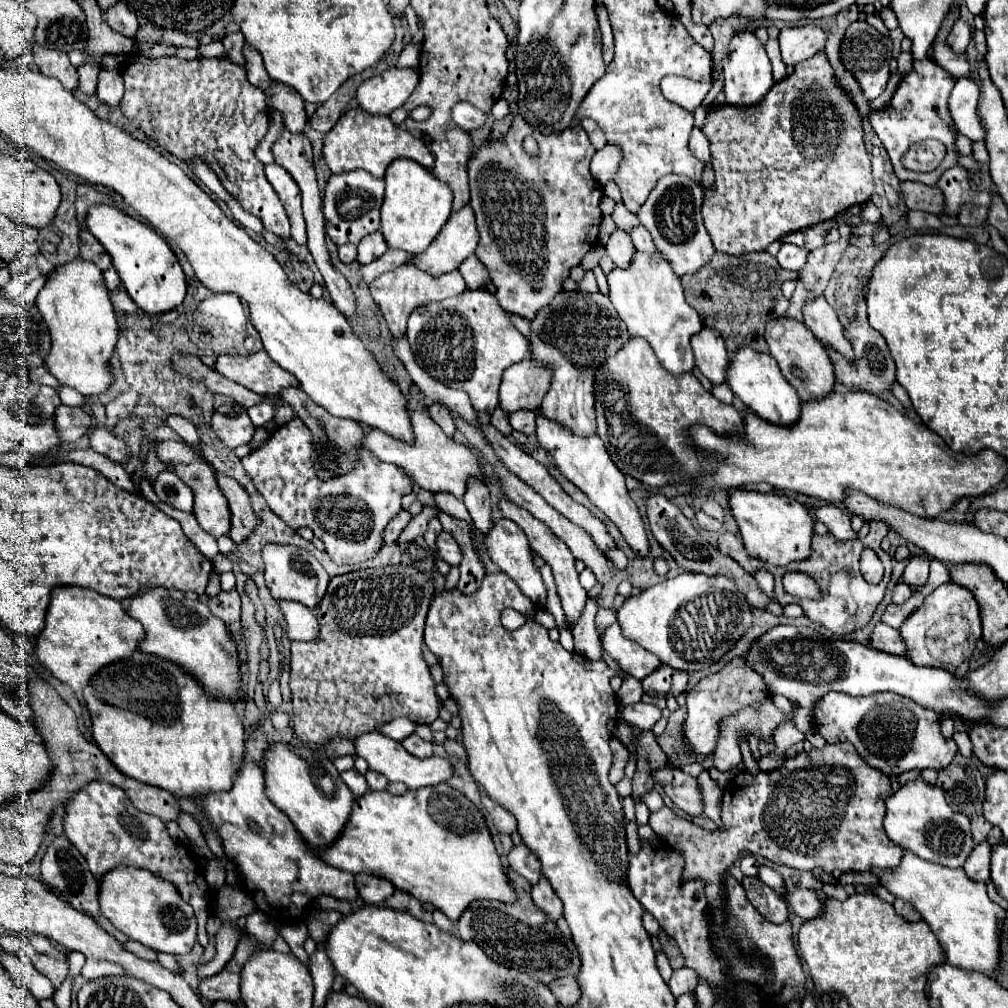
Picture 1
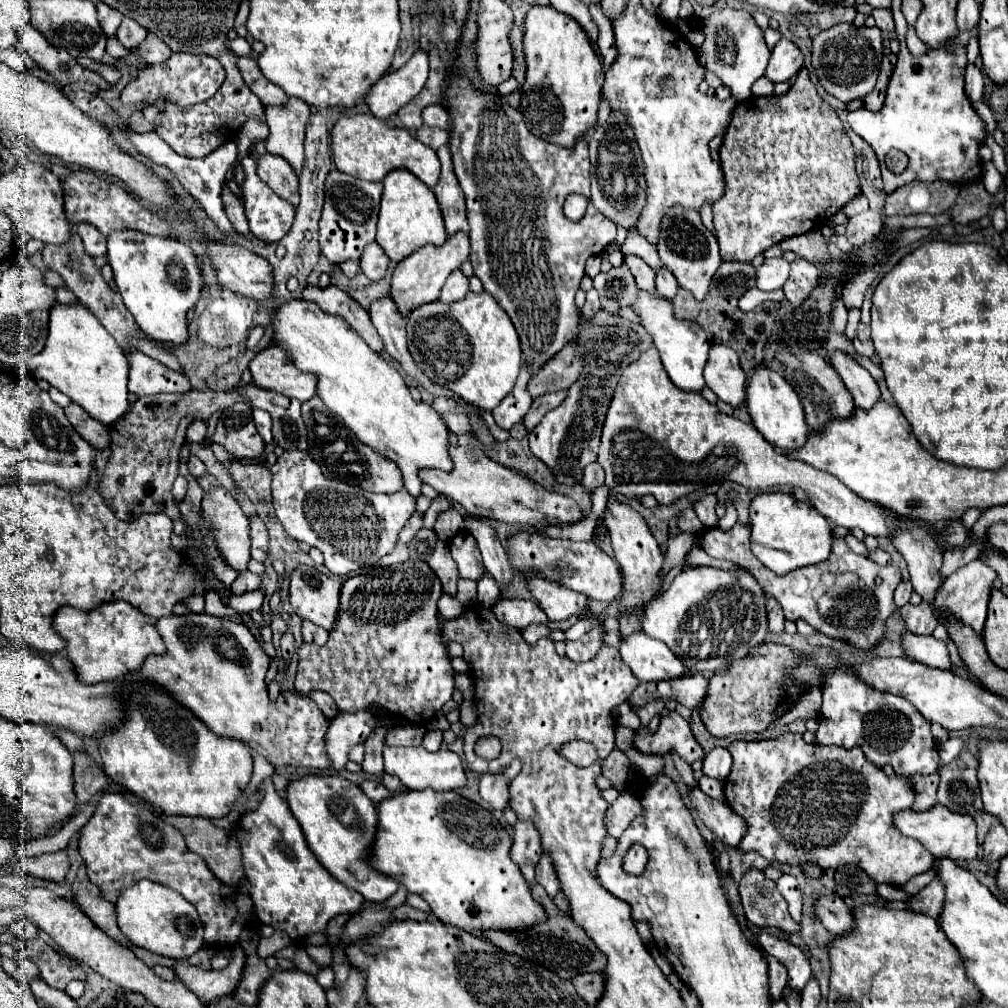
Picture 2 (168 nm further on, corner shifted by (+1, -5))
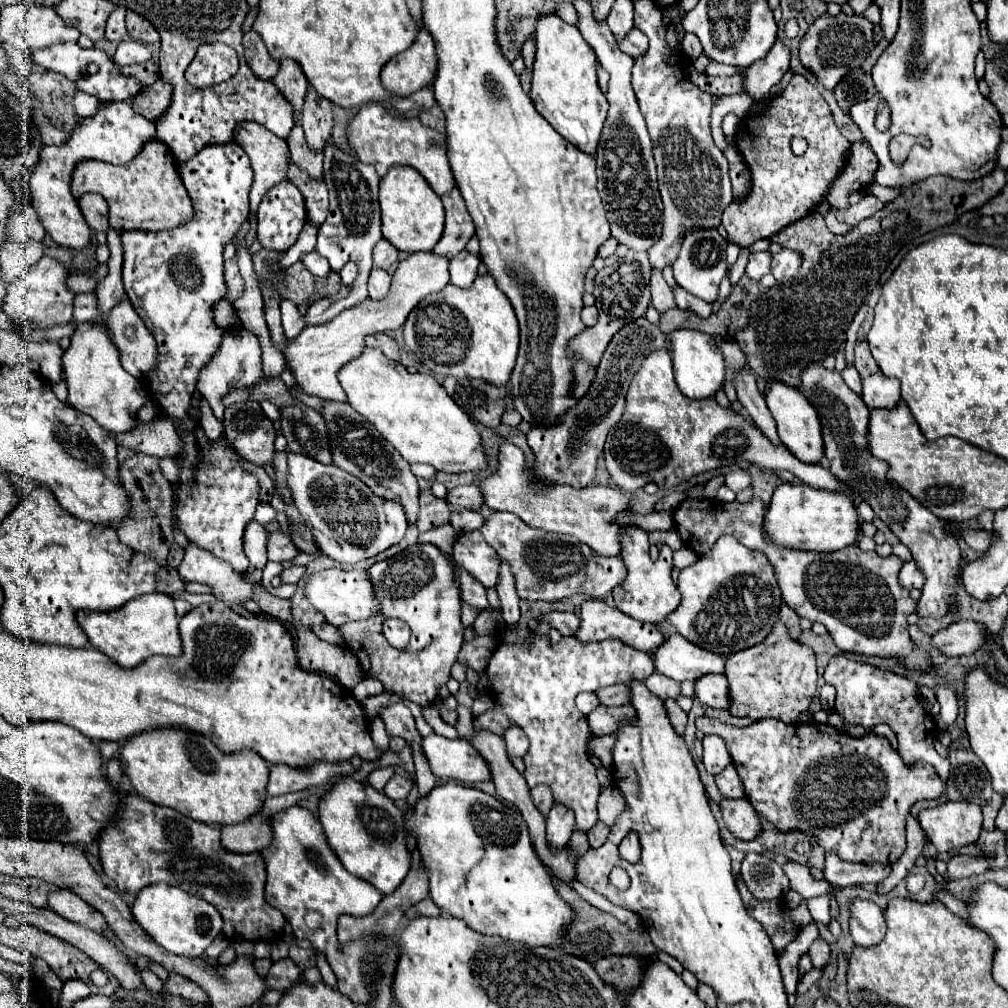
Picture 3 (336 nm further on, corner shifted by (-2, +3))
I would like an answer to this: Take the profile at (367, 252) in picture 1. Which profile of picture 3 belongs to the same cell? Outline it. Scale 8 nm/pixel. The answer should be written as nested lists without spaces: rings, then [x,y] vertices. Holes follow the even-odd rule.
[[[385,238],[379,240],[379,242],[375,244],[375,248],[373,248],[373,268],[381,266],[383,270],[389,270],[391,264],[397,260],[397,254],[399,254],[397,248],[391,246]]]

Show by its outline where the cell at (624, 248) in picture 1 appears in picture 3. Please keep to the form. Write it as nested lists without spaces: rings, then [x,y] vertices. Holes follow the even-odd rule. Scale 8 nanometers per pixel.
[[[655,270],[651,272],[651,304],[663,314],[665,310],[669,308],[675,308],[675,298],[673,298],[673,292],[669,288],[669,284],[663,280],[663,274],[661,270]]]

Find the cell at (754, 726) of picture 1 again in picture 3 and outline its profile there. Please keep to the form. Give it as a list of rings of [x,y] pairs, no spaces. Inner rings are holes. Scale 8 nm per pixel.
[[[721,736],[703,738],[703,764],[709,774],[719,774],[723,768],[731,764],[731,754]]]

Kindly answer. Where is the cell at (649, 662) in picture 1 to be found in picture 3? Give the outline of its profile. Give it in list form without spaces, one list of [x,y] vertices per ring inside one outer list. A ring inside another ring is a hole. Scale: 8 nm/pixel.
[[[679,634],[665,638],[665,642],[653,650],[651,660],[655,664],[655,672],[661,672],[677,682],[697,680],[709,672],[723,674],[725,666],[725,660],[719,654],[701,650]]]

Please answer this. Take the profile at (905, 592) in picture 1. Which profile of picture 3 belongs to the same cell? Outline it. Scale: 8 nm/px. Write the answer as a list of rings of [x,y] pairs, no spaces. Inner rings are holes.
[[[909,560],[909,562],[905,562],[905,564],[903,564],[903,568],[901,568],[899,582],[901,582],[901,586],[903,586],[903,588],[913,590],[913,588],[923,588],[925,578],[923,578],[923,574],[919,572],[917,564],[915,564],[913,560]]]

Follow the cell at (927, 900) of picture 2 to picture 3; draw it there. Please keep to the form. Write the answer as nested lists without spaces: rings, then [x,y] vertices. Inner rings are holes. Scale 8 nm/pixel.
[[[955,856],[947,862],[947,878],[949,882],[969,878],[973,874],[983,874],[989,868],[987,856]]]

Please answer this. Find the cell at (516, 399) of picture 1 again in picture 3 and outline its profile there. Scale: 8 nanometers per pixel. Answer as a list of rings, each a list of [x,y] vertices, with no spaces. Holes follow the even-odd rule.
[[[629,250],[613,266],[605,266],[603,270],[597,272],[593,296],[595,296],[595,306],[599,308],[599,322],[591,328],[585,328],[569,342],[571,358],[589,362],[589,366],[599,364],[609,340],[617,334],[617,330],[621,330],[623,324],[643,316],[647,306],[651,304],[649,276],[651,276],[651,264],[647,260],[647,252],[635,252],[635,250]]]

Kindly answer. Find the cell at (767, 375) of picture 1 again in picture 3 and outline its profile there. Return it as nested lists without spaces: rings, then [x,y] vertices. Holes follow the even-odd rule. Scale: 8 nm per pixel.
[[[769,382],[765,392],[767,408],[771,410],[771,416],[777,422],[777,434],[781,442],[803,462],[819,462],[823,458],[823,438],[821,438],[821,426],[817,412],[809,404],[809,400],[799,392],[793,390],[793,386],[785,386],[783,382]]]

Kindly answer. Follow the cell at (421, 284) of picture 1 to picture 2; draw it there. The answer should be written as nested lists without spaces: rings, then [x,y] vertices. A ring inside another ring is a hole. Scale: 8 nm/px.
[[[454,270],[450,274],[450,278],[446,280],[440,300],[442,302],[454,302],[454,300],[462,300],[468,292],[468,278],[462,274],[462,270]]]

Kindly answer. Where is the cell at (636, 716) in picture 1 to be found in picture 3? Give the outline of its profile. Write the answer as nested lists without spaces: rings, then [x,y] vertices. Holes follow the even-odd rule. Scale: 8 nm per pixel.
[[[653,672],[645,680],[645,686],[649,688],[651,694],[657,694],[657,698],[661,698],[661,700],[679,696],[679,682],[673,682],[671,678],[667,678],[667,676],[659,674],[659,672]]]

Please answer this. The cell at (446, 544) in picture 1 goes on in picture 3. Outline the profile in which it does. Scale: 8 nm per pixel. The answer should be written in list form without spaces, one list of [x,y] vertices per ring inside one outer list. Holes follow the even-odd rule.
[[[479,530],[459,534],[453,546],[453,560],[461,564],[473,578],[477,578],[485,588],[497,582],[497,552],[485,542]]]

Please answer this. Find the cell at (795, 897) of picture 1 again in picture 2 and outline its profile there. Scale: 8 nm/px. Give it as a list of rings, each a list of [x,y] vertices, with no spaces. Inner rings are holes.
[[[838,894],[822,896],[816,904],[816,916],[836,936],[848,936],[854,930],[854,914]]]

